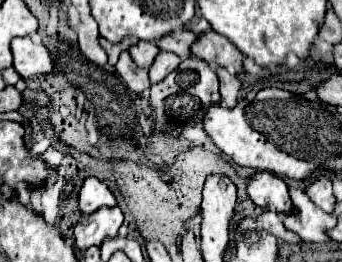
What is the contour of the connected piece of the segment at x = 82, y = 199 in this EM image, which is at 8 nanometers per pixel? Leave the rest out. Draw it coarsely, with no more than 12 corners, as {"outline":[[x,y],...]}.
{"outline":[[86,178],[78,192],[84,216],[102,206],[116,206],[114,194],[98,180]]}

